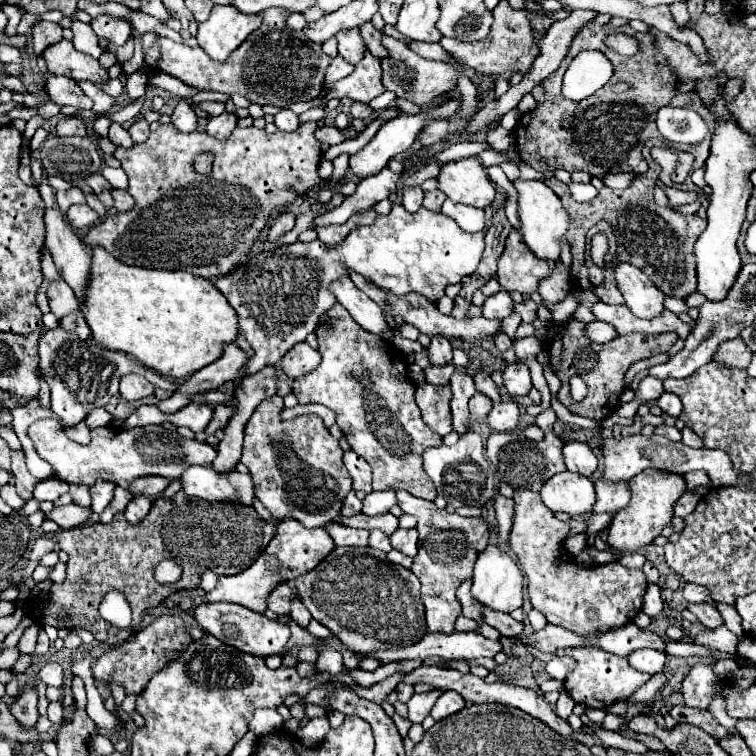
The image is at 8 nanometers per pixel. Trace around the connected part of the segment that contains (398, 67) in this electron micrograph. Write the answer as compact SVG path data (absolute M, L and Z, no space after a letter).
M384 35L382 43L384 43L384 47L388 47L388 53L390 53L388 59L382 59L382 69L384 69L382 83L388 91L396 93L396 97L404 97L404 99L416 103L418 107L428 109L434 105L436 97L450 93L458 85L458 71L450 63L424 59L418 53L414 53L406 43L396 41L388 35Z

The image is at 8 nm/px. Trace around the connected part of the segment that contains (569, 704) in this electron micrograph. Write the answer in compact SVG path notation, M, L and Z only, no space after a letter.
M560 691L560 697L558 697L558 701L556 701L556 713L562 717L562 719L568 719L568 715L572 713L572 709L574 709L574 699L570 699L570 695L566 695L566 691Z

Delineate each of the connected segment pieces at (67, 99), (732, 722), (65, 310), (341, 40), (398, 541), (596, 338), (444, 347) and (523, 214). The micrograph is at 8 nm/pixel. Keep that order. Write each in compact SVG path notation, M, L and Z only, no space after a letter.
M50 75L46 81L46 93L50 95L52 103L58 105L72 105L76 109L92 109L92 99L88 99L78 83L60 77L60 75Z
M716 692L708 711L717 719L719 724L726 727L731 734L737 733L735 728L737 719L731 718L727 714L725 707L724 699L721 697L720 693Z
M62 281L50 283L50 285L48 285L48 291L46 291L46 297L48 297L50 311L52 311L58 319L62 319L64 315L68 315L68 313L80 309L78 299L74 299L74 293L72 293L70 287L66 287L66 283L62 283Z
M348 29L348 31L340 31L336 35L338 39L338 53L352 65L356 65L364 53L366 53L366 43L360 37L360 29Z
M396 529L392 535L390 535L390 541L392 541L392 547L396 551L402 551L404 555L410 555L414 557L418 553L418 531L416 529Z
M594 321L594 323L588 323L586 325L586 335L594 341L594 343L608 343L612 341L618 333L614 327L610 327L608 323L604 321Z
M436 335L436 337L432 337L432 341L430 341L428 349L426 349L426 355L428 355L430 363L436 365L436 367L448 365L452 361L452 345L450 345L450 341L446 337Z
M516 179L514 187L518 191L518 219L522 225L520 233L526 245L534 251L536 257L556 261L560 255L560 239L564 239L564 233L568 231L568 215L560 205L560 199L548 185L544 185L544 181Z

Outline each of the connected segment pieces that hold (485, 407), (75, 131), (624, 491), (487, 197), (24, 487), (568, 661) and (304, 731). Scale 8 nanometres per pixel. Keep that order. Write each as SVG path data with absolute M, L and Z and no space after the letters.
M476 393L476 395L470 399L470 411L472 411L470 415L472 415L472 421L474 421L474 419L484 419L484 417L488 415L490 407L492 407L492 401L490 401L486 395Z
M62 117L56 125L56 135L78 135L78 137L86 137L86 125L82 119L78 117Z
M602 473L596 475L594 479L594 489L596 489L596 505L594 513L604 513L604 511L620 511L622 507L628 505L630 501L630 487L628 481L618 481L618 483L608 483L602 479Z
M476 157L444 163L438 175L438 189L454 203L474 207L488 207L496 195L496 185L488 179L486 167Z
M12 451L12 475L14 475L14 485L18 489L18 495L24 501L28 501L32 497L32 489L38 481L28 473L22 451Z
M554 657L552 661L546 663L546 671L558 681L564 681L566 673L570 673L574 667L576 667L576 661L572 657Z
M316 717L316 719L310 719L300 731L298 731L298 737L308 745L308 747L314 747L318 743L324 741L326 733L330 731L330 725L328 725L328 717Z

